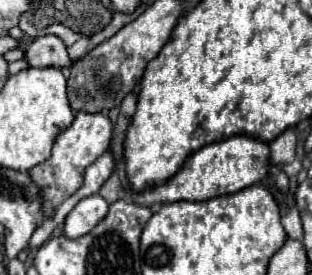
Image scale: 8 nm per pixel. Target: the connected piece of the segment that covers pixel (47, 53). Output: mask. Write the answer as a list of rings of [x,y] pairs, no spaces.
[[[44,35],[44,37],[34,39],[30,43],[30,47],[26,49],[24,59],[30,63],[30,67],[64,69],[64,67],[72,65],[72,59],[68,57],[64,41],[56,35]]]

